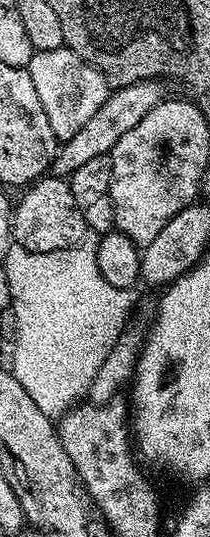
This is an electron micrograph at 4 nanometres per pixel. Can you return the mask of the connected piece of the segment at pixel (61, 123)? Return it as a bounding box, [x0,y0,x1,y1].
[27,46,111,142]

